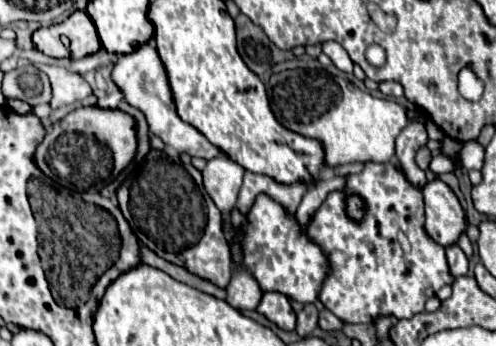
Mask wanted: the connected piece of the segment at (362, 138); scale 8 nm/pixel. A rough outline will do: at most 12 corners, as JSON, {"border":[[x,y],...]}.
{"border":[[325,69],[271,75],[271,109],[325,165],[387,163],[407,109]]}

